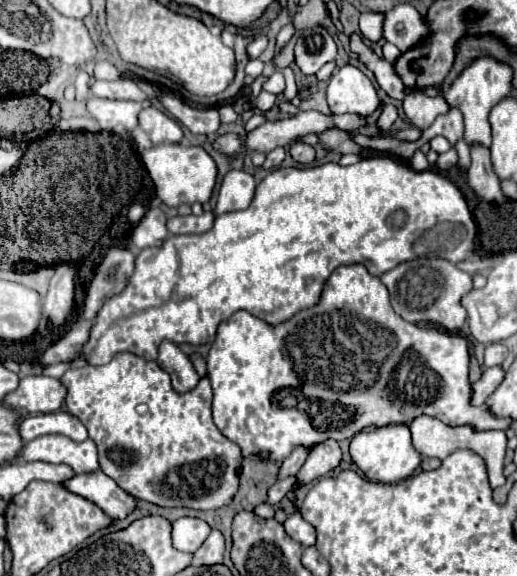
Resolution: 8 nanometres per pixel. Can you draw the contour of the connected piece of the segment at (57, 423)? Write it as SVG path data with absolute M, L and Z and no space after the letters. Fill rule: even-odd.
M69 412L27 416L27 420L21 422L19 430L21 430L23 442L31 442L45 434L63 434L75 442L87 440L87 428L77 418L73 418Z

